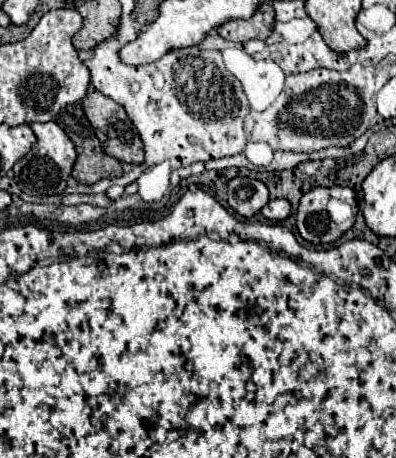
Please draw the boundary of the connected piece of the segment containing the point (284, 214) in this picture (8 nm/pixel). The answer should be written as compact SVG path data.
M273 199L269 201L263 209L261 209L263 217L265 219L271 219L271 221L283 221L291 215L291 203L287 199Z

